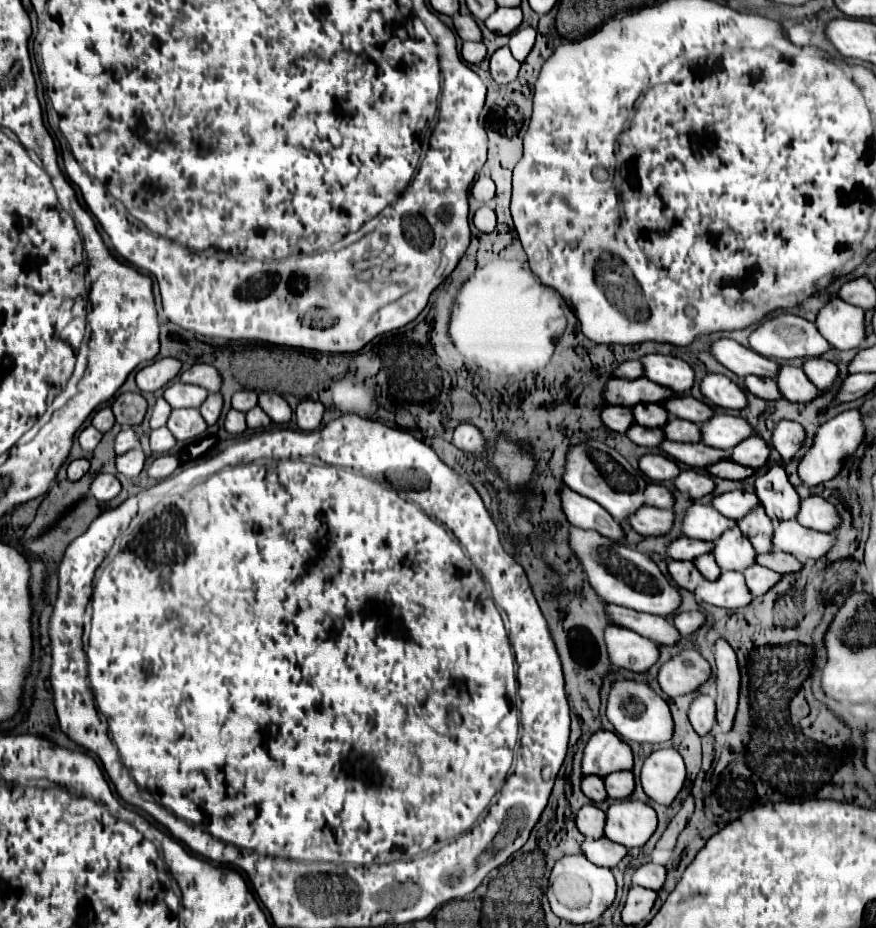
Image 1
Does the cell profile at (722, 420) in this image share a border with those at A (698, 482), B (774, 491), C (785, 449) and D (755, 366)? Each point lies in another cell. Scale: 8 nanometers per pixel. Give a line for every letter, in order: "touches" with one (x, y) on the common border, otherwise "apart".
A: apart
B: apart
C: apart
D: apart

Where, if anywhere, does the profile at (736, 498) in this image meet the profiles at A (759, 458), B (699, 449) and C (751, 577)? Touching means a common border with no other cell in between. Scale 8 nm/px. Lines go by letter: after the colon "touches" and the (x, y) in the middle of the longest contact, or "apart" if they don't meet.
A: apart
B: apart
C: apart

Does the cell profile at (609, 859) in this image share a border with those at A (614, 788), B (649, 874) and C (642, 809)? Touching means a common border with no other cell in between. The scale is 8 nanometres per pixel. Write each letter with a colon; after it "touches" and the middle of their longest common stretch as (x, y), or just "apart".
A: apart
B: apart
C: touches (615, 842)

